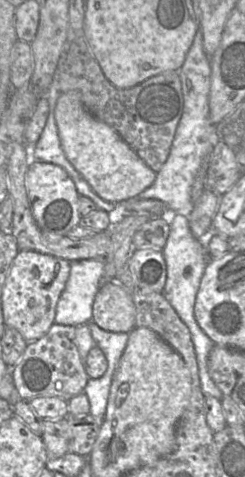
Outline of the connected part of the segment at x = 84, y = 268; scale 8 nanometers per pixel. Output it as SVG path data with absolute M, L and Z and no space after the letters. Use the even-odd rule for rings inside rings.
M97 259L70 261L70 274L56 305L54 323L80 326L92 321L95 295L103 282L105 263Z

